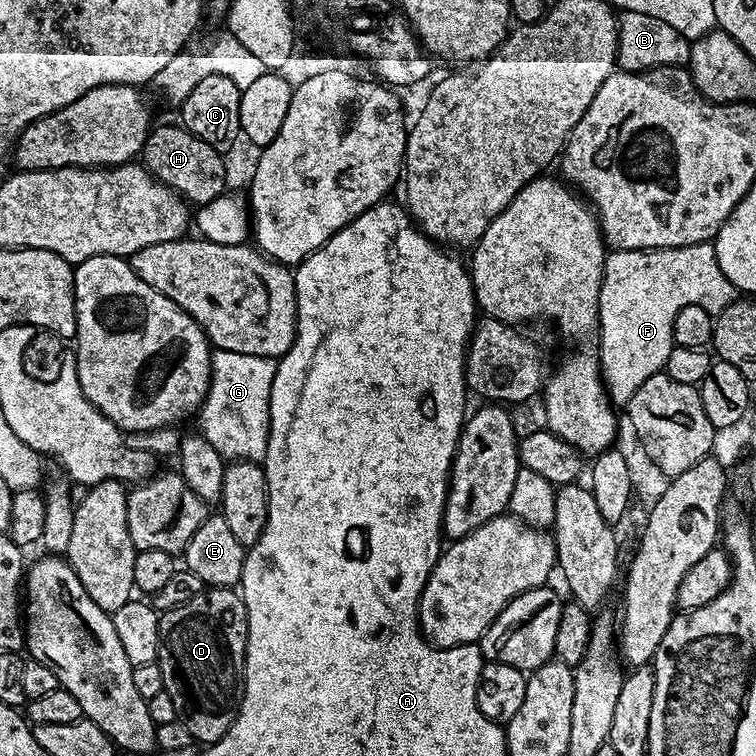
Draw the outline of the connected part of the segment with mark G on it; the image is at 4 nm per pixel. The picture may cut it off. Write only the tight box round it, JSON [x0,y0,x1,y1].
[198,351,276,461]

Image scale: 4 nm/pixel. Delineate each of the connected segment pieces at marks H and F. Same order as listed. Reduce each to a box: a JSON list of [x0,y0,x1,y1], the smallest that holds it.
[[142,123,228,206],[598,243,738,406]]

